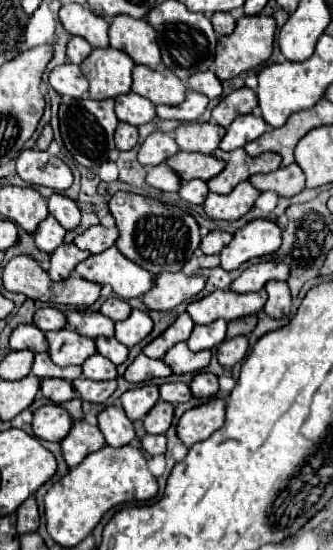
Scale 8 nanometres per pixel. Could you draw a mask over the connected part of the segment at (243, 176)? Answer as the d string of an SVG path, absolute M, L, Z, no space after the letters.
M237 148L233 152L223 152L223 150L215 150L213 152L215 158L223 160L227 166L221 174L217 174L215 178L211 178L207 182L209 190L215 194L229 194L239 182L247 180L253 174L265 174L265 172L273 172L279 168L281 164L281 156L275 152L265 152L261 156L247 156L247 152L243 148Z

